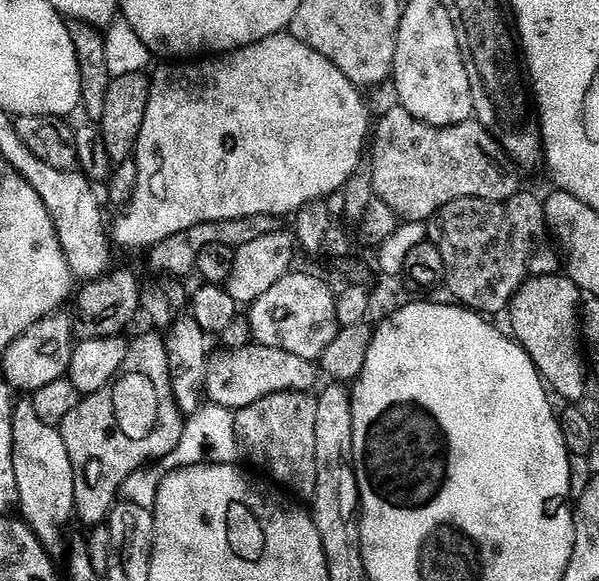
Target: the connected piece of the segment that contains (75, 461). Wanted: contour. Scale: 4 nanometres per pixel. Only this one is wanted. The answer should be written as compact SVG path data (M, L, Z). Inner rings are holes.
M151 332L152 334L140 334L135 339L134 337L129 341L128 351L126 352L126 358L122 364L119 372L117 372L115 378L109 382L106 388L102 388L98 392L81 397L80 403L75 406L68 415L60 421L59 432L62 436L62 440L66 444L66 452L70 456L70 464L72 465L72 471L76 479L74 480L74 500L76 501L74 510L86 525L92 526L95 522L103 523L109 510L112 509L114 502L108 497L112 493L119 491L123 487L124 482L128 477L136 470L144 470L149 464L147 462L154 463L157 460L164 458L179 442L179 438L182 436L185 419L182 417L179 408L176 406L175 398L171 392L170 382L170 369L167 368L167 348L165 346L165 339L161 337L159 333Z

